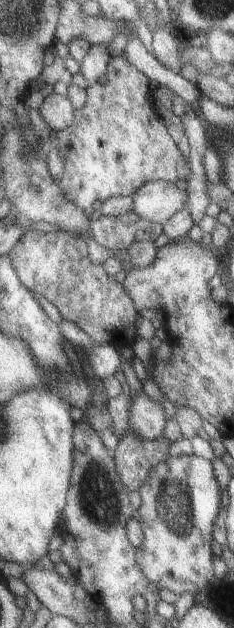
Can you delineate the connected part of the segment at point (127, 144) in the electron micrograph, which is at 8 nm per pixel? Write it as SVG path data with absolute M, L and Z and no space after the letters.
M122 55L113 57L113 60L109 65L108 71L106 72L106 76L108 81L105 84L101 84L101 82L96 82L86 87L88 97L85 106L82 106L80 109L76 109L73 124L60 131L51 131L47 151L45 153L49 173L56 180L59 188L64 190L65 198L69 199L71 202L74 202L82 209L89 208L91 204L93 202L97 202L97 200L103 203L111 197L116 197L119 195L133 195L136 193L137 189L140 189L149 181L163 179L175 183L177 181L180 181L181 179L189 180L190 174L192 173L190 161L185 158L185 155L182 153L182 150L178 145L178 142L172 137L172 134L169 134L169 129L167 124L165 124L164 119L158 113L158 110L155 109L157 100L154 94L155 88L153 86L153 80L151 80L144 72L141 72L135 65L132 65Z

